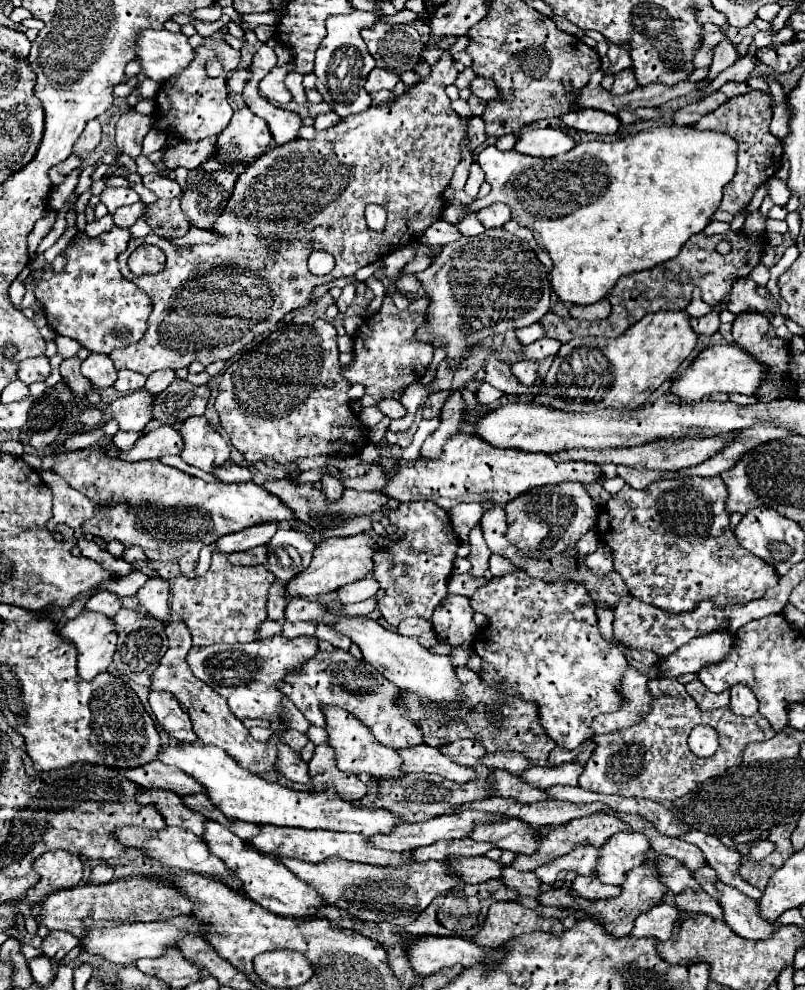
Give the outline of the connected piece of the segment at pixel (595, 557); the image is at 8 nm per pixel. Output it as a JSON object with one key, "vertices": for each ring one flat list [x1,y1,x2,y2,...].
{"vertices":[[600,543,596,553,584,557,584,565,586,565,594,575,604,577,606,573,612,571,612,555,610,555,610,549,608,549,604,543]]}

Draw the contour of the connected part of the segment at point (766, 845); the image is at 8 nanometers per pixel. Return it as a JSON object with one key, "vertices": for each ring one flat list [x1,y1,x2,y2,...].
{"vertices":[[758,841,758,843,750,849,750,857,756,859,756,861,760,861,760,859,764,859,770,851,772,851,772,843,770,843,770,841]]}

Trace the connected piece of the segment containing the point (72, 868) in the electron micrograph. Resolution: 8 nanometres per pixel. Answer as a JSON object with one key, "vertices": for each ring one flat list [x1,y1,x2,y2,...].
{"vertices":[[48,851,34,861,34,869,40,875,40,881,28,889,26,899,32,905,32,917,42,925,42,903,48,895,70,889,82,881,82,861,76,853,70,851]]}

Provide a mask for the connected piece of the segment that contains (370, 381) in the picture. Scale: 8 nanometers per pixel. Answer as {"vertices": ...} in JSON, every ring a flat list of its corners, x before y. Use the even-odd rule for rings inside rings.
{"vertices":[[386,295,380,307,354,333,354,361,342,369,342,377,350,385,364,385,366,395,374,399,400,399,408,385,420,381,432,361,432,345,420,343,416,339,416,329,426,325,430,299,426,295,416,297,406,311,398,311,392,297]]}

